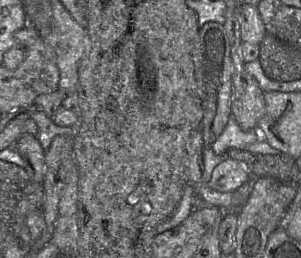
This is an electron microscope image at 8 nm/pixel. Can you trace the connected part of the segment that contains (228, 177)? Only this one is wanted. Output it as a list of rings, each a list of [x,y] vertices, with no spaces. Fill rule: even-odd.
[[[235,159],[220,162],[213,170],[208,186],[219,192],[234,192],[244,184],[251,173],[247,164]]]

